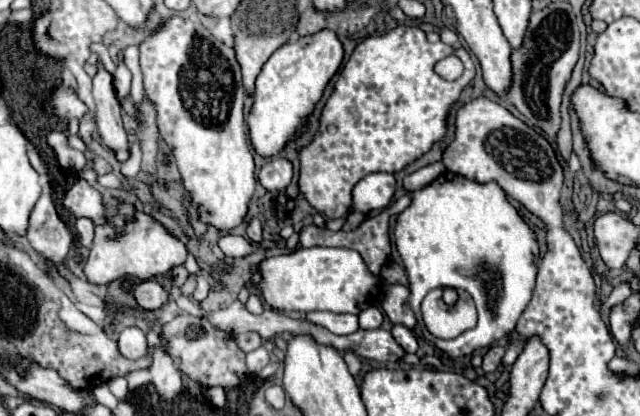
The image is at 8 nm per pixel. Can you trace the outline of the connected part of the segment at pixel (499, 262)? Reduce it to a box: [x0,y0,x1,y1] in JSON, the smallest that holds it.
[394,171,540,359]

